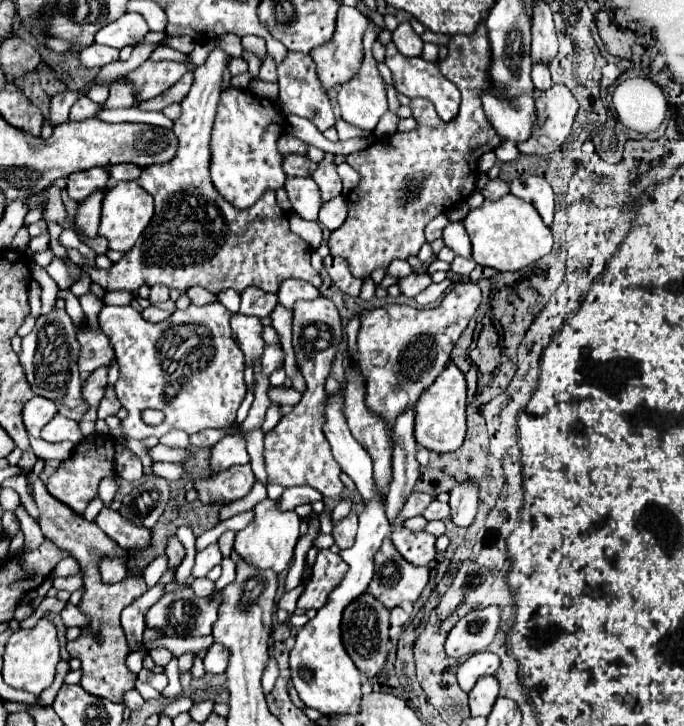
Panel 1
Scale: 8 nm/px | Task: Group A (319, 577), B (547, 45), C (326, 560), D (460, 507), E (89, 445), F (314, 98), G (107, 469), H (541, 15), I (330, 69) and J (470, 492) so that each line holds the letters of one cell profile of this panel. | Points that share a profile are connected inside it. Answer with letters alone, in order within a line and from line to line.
A C
B H
D J
E G
F
I

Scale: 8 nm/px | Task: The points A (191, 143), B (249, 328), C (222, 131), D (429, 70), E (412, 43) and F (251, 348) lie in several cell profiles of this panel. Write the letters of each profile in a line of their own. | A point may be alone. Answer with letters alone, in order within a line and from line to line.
A
B F
C
D
E

